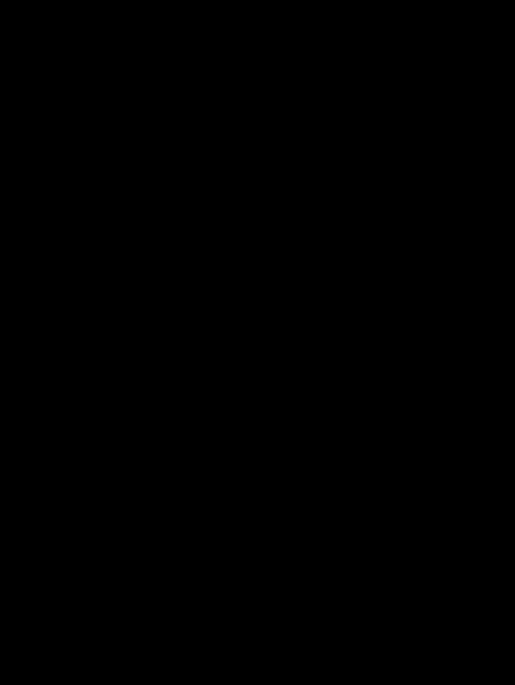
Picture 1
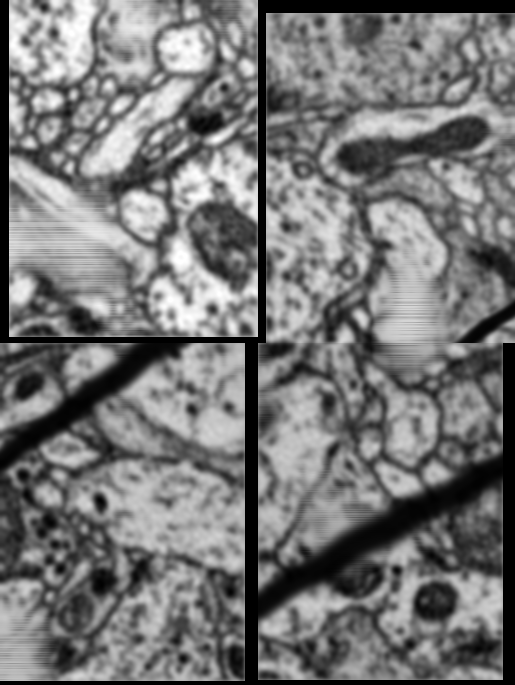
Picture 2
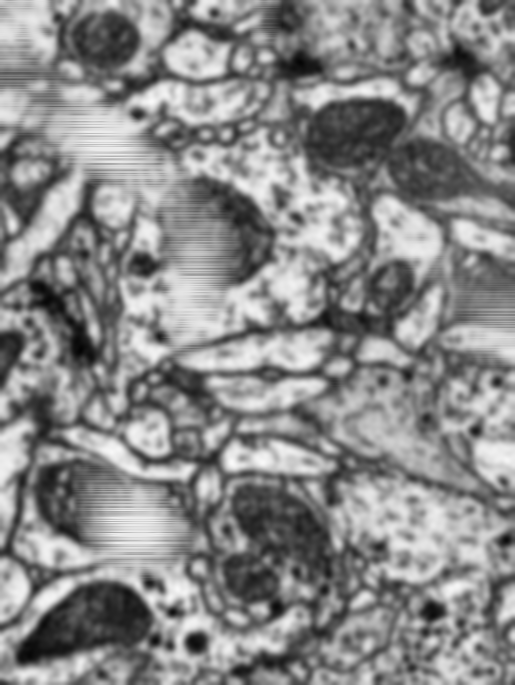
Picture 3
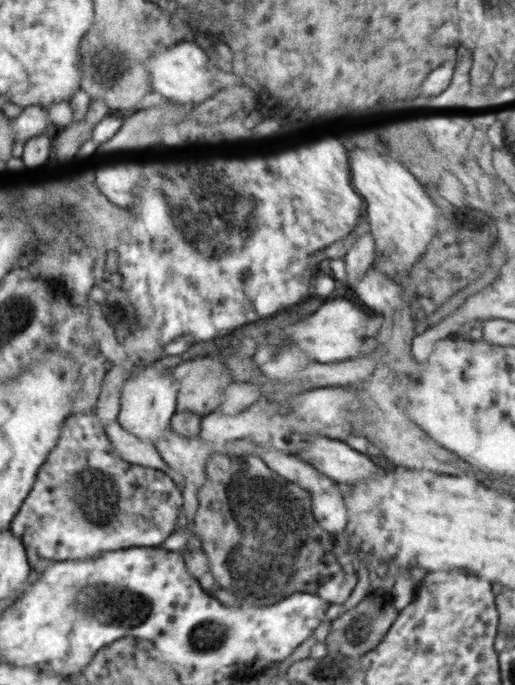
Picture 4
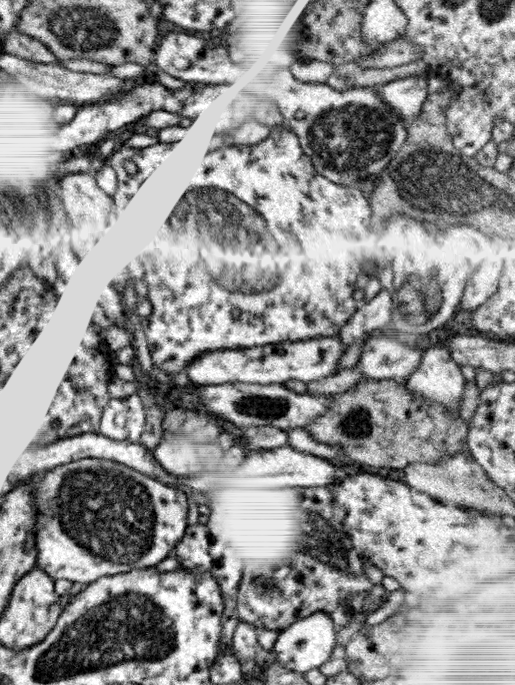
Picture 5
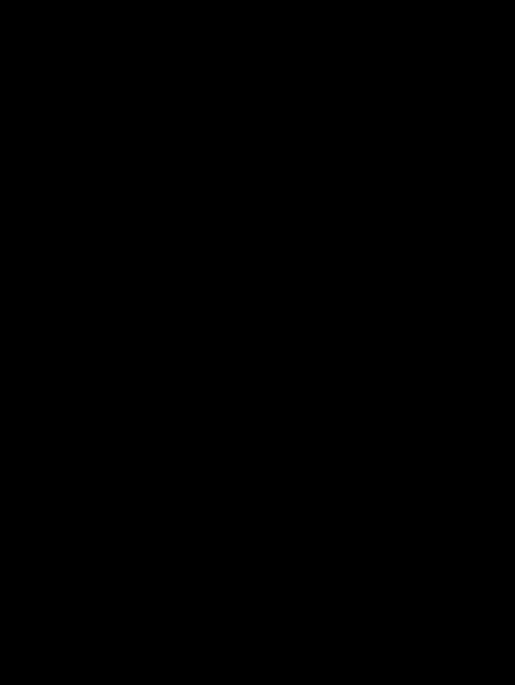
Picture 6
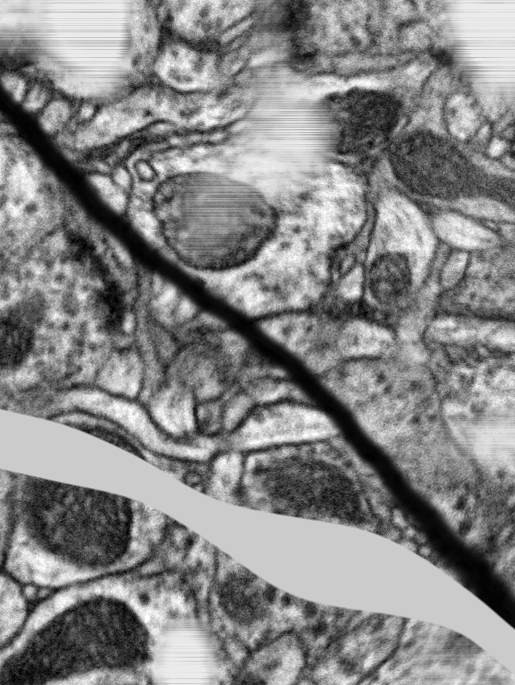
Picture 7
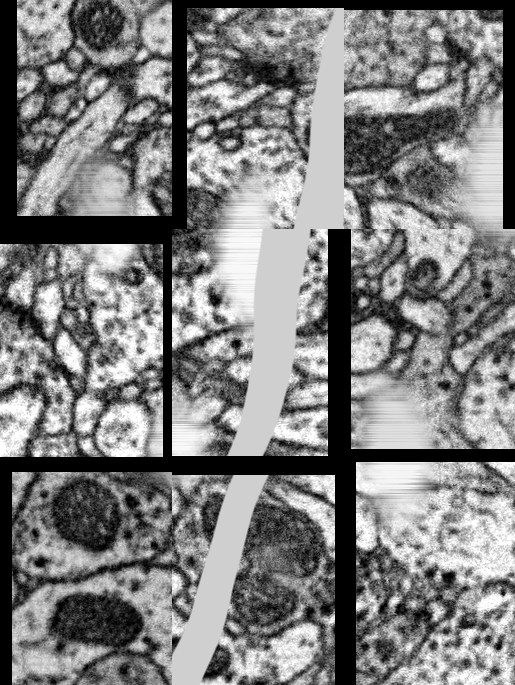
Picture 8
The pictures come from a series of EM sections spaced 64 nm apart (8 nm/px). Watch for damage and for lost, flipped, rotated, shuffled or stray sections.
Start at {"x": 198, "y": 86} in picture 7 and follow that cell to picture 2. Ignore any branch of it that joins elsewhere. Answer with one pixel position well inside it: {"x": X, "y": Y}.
{"x": 191, "y": 48}

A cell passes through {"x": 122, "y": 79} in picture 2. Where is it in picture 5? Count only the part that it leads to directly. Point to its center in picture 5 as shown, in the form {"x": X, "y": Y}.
{"x": 78, "y": 18}

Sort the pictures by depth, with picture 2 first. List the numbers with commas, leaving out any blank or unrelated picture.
2, 4, 8, 3, 7, 5

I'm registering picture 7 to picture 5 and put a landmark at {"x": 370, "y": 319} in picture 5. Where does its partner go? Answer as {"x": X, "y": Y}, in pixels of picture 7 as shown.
{"x": 343, "y": 294}

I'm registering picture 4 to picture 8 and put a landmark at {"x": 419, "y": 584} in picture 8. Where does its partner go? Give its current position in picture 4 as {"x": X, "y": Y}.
{"x": 385, "y": 568}

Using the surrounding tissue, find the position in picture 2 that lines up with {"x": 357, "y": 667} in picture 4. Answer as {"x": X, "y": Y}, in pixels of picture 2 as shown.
{"x": 77, "y": 653}

